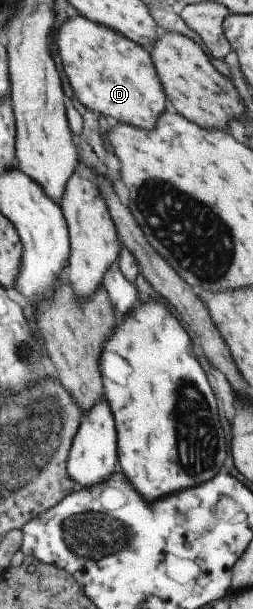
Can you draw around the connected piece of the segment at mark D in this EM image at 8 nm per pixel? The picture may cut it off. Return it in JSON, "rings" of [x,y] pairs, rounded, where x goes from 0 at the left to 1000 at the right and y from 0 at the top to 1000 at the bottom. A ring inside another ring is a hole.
{"rings":[[[304,28],[257,38],[225,54],[225,71],[233,71],[233,90],[249,97],[249,113],[281,133],[296,156],[336,176],[399,186],[411,192],[447,192],[470,199],[470,204],[502,204],[581,215],[617,210],[621,197],[672,171],[589,82],[336,28],[320,28],[320,34]]]}

